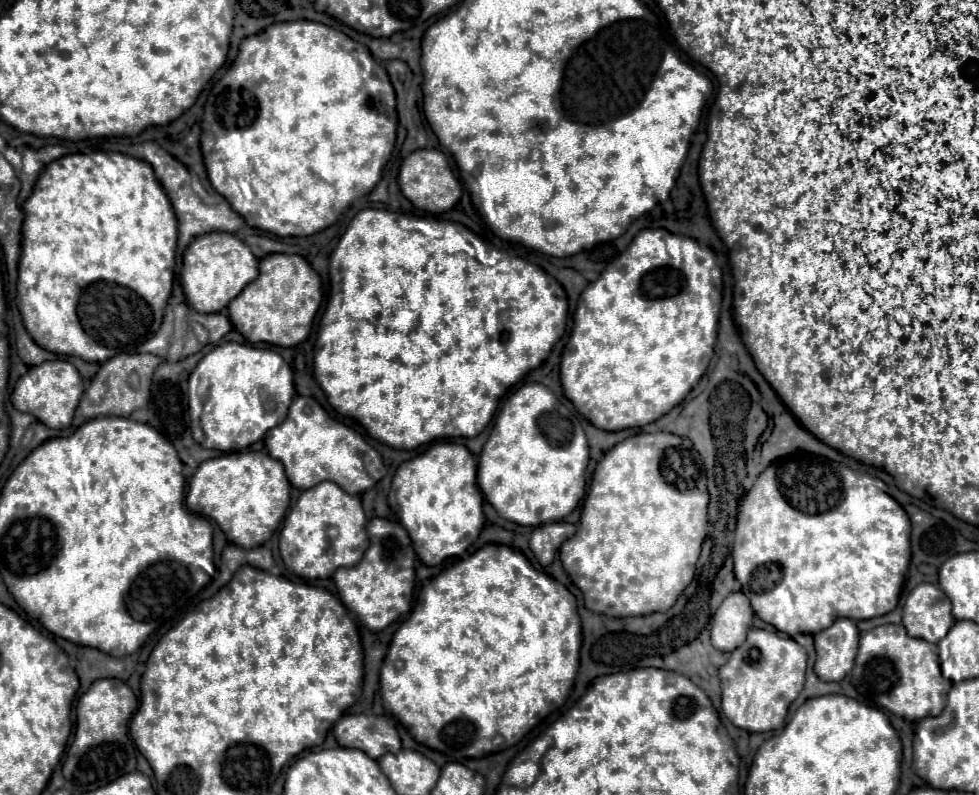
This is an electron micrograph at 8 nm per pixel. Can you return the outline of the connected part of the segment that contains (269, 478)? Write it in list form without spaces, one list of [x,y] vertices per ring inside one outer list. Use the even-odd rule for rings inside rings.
[[[238,451],[203,461],[189,483],[185,503],[189,511],[213,519],[231,543],[253,549],[263,545],[281,525],[290,508],[290,493],[281,461],[263,451]]]

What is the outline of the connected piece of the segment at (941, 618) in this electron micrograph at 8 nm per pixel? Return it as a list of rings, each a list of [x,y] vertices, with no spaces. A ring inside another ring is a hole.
[[[919,583],[909,593],[903,605],[903,625],[911,637],[937,643],[947,635],[953,623],[951,601],[937,585]]]

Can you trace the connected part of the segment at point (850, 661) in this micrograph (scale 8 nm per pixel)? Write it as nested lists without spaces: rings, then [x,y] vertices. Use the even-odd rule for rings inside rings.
[[[837,619],[831,627],[817,633],[815,635],[815,651],[817,651],[815,673],[817,677],[821,681],[841,681],[855,665],[857,645],[859,645],[859,631],[857,631],[855,621],[851,619]]]

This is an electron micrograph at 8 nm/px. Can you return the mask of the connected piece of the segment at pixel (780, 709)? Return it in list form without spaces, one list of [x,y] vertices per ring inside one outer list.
[[[751,629],[747,633],[747,641],[731,653],[731,661],[719,669],[723,691],[721,709],[725,717],[735,727],[747,729],[751,733],[783,729],[787,709],[797,699],[805,683],[807,659],[803,651],[805,649],[791,637],[781,637],[765,629]]]

